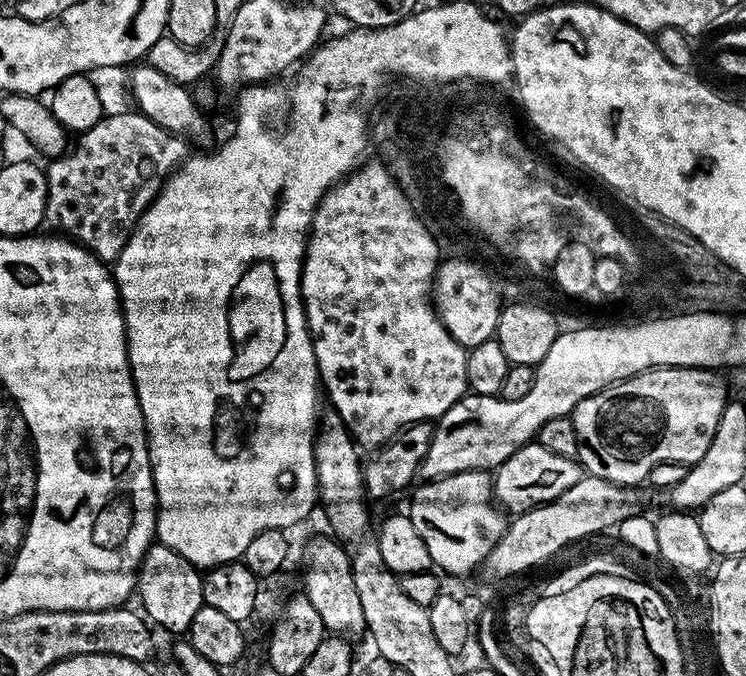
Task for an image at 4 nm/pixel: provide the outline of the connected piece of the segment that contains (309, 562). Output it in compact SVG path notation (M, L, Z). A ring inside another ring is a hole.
M331 535L316 536L305 546L302 592L314 605L314 610L318 610L318 615L329 633L353 638L352 636L365 631L362 601L358 599L358 590L354 590L354 574L349 553L345 545L337 542Z

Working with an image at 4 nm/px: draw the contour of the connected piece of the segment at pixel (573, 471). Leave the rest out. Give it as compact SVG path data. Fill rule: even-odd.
M524 444L502 462L494 472L494 496L501 509L512 514L527 512L530 508L537 508L540 504L548 504L562 495L574 482L578 482L582 475L582 468L573 458L562 458L562 454L553 454L546 450L546 446Z

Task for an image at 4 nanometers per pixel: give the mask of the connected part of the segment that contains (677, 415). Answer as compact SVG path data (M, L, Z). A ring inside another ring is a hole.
M654 368L650 372L640 372L629 380L620 380L617 384L611 384L609 388L604 388L601 392L594 393L590 398L578 402L578 406L572 411L571 418L574 422L574 430L578 430L578 450L580 451L578 460L582 465L583 471L587 475L597 476L615 484L640 486L647 481L648 476L654 470L654 466L658 466L659 464L691 466L699 462L706 454L706 450L718 430L720 415L726 403L723 386L716 384L716 380L712 376L715 375L712 375L703 368Z

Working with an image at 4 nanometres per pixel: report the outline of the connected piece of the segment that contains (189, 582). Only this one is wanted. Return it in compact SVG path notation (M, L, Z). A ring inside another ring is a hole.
M153 542L146 550L140 567L136 573L135 591L140 592L140 604L143 615L157 629L165 628L168 632L187 633L190 622L194 622L198 610L206 607L202 586L204 576L201 569L196 568L182 554L170 550L170 546ZM144 607L144 608L143 608ZM156 624L157 625L156 625Z

